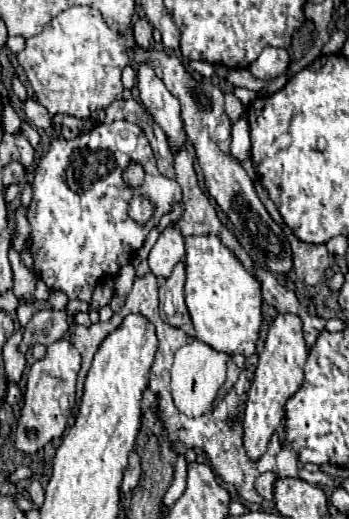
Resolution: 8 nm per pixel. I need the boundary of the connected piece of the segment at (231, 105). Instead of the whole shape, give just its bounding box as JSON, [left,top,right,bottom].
[224,92,244,122]

